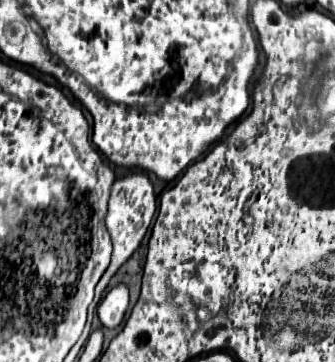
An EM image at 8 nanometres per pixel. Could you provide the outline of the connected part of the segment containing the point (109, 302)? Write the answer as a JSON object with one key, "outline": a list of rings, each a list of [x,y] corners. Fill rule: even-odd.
{"outline":[[[119,283],[113,289],[107,291],[107,295],[103,297],[103,301],[99,303],[99,319],[103,323],[103,327],[117,327],[123,321],[123,315],[127,311],[129,305],[129,289],[127,285]]]}

